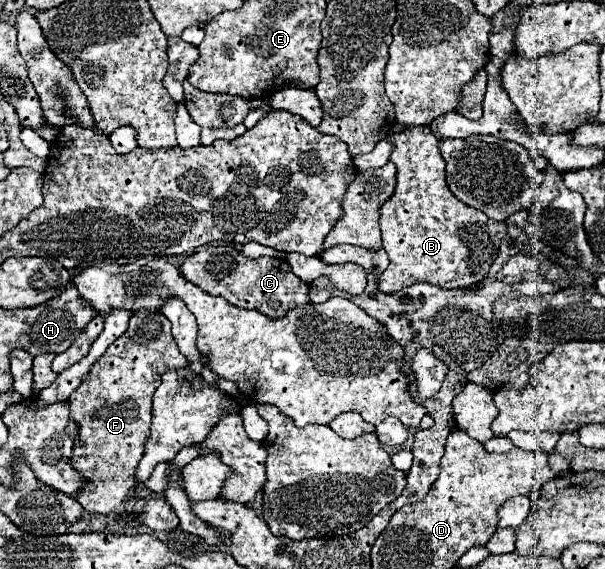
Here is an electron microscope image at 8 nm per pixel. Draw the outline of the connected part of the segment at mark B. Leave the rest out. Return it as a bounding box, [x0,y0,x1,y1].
[379,125,507,293]

